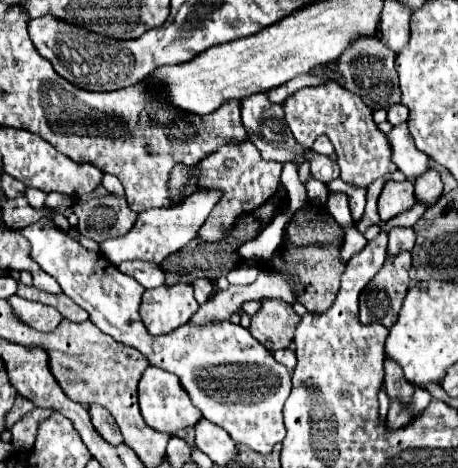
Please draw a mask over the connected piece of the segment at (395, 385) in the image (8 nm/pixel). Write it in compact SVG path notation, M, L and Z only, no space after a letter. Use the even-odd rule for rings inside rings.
M385 360L385 382L383 382L383 386L385 386L391 400L399 400L403 406L411 404L413 394L415 394L415 386L403 378L401 368L391 360Z

